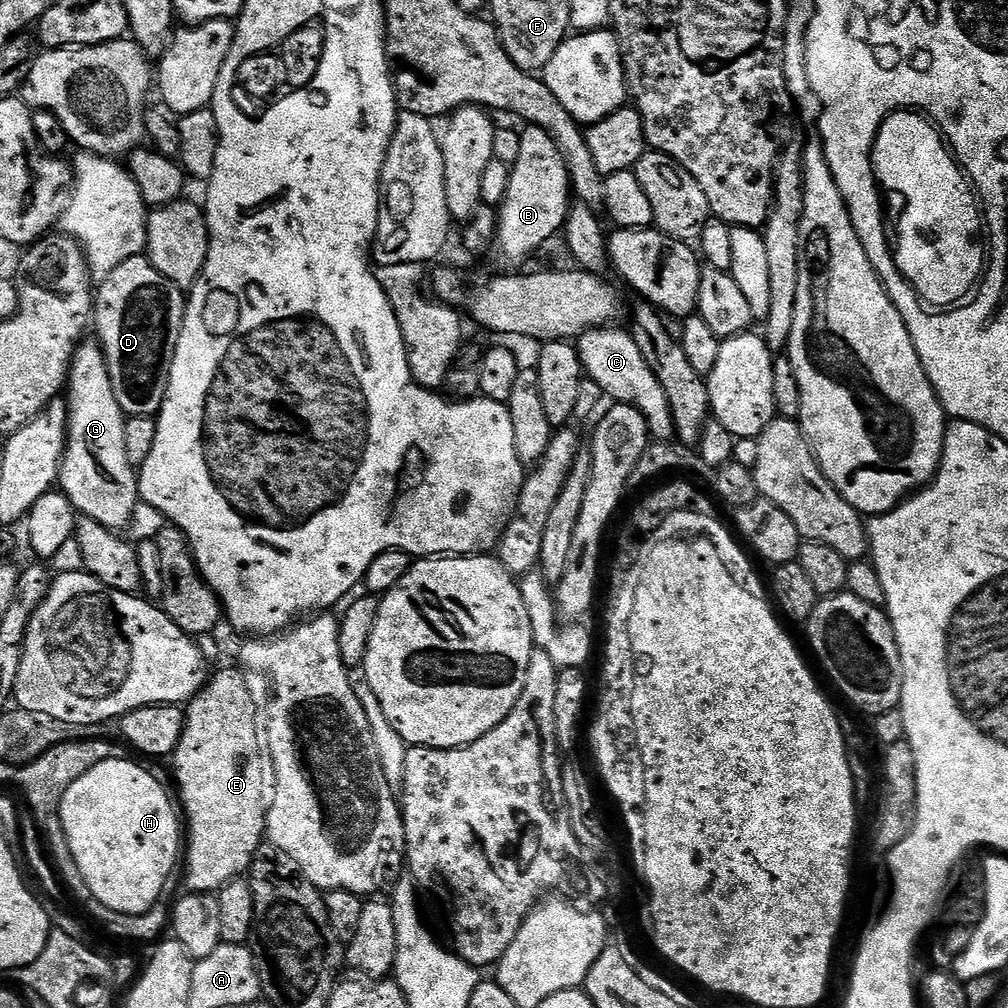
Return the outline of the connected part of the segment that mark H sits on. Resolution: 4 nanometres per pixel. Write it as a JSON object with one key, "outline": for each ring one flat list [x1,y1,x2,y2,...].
{"outline":[[131,758,107,760,82,774,62,798,60,807,62,826,66,830,66,842,78,870,94,898,118,914,145,916,165,895,164,887,176,868,176,859,182,856,182,820,172,809,168,792]]}

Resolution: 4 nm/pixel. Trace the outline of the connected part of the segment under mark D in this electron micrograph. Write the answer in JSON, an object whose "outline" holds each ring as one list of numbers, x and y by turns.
{"outline":[[141,254,122,262,99,285,94,296,94,324,100,327,99,343,108,359,110,382,114,386,114,398,122,406,125,417,151,416,159,413,160,407,168,398,170,370,178,346,178,338,184,325,185,293,177,284,170,282]]}

